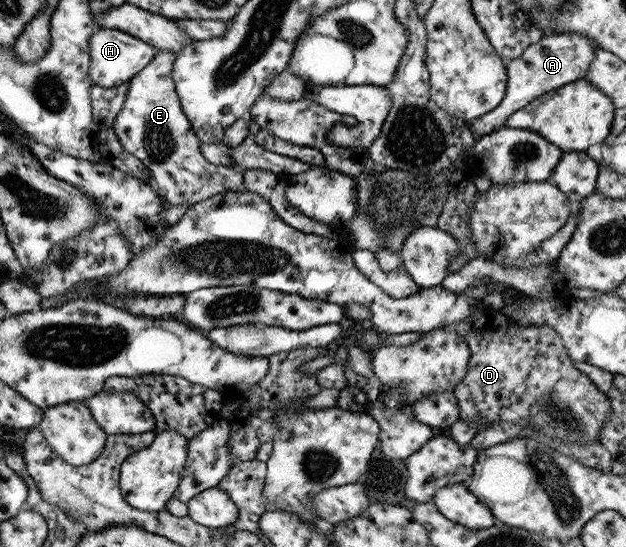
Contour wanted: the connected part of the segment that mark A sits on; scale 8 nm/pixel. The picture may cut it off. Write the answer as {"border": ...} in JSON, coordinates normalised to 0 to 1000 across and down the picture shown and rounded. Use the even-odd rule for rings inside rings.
{"border":[[[919,59],[871,64],[839,86],[832,102],[807,115],[810,141],[807,176],[788,201],[749,221],[752,245],[768,249],[783,243],[802,230],[813,210],[826,205],[853,179],[893,157],[903,157],[909,150],[919,150],[922,143],[933,143],[938,119],[944,117],[944,108],[950,101],[950,90],[957,90],[957,84],[947,73]]]}

